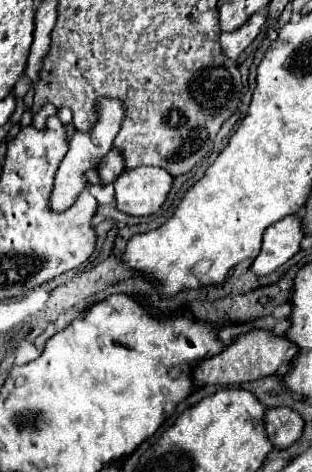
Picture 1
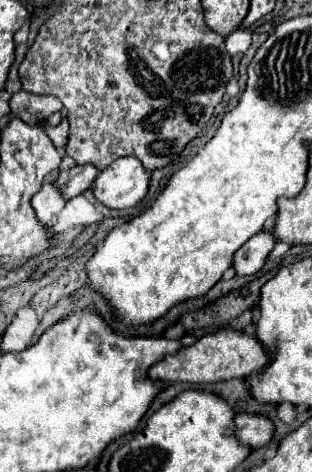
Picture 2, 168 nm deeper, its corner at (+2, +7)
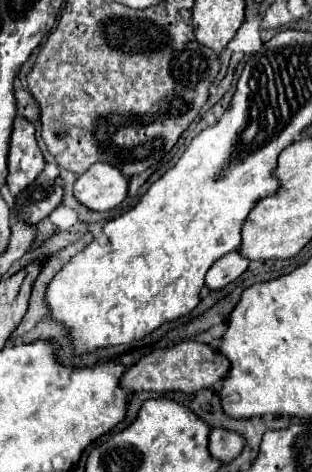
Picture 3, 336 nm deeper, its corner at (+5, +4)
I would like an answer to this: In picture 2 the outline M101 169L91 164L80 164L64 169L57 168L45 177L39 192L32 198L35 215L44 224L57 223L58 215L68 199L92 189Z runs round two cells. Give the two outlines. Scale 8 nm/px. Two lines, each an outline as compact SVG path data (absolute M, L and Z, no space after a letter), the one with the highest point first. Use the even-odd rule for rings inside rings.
M80 164L64 169L58 180L58 188L68 199L77 197L92 189L100 172L101 169L91 164Z
M64 167L57 168L45 177L39 192L32 198L32 206L35 215L44 224L52 225L57 223L58 215L65 208L68 198L58 188L58 180L63 173Z

